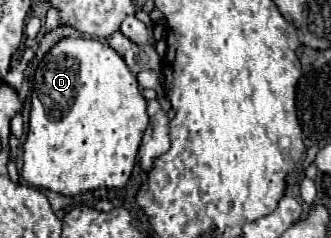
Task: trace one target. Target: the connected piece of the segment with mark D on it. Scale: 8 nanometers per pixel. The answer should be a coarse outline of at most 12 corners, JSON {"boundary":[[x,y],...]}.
{"boundary":[[59,41],[35,71],[21,177],[123,189],[149,125],[117,51]]}

